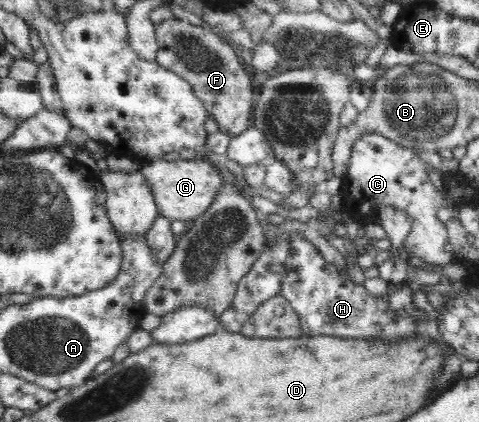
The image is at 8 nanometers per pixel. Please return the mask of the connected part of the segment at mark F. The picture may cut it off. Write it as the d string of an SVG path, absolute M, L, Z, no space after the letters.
M175 17L157 24L155 36L159 46L156 62L183 77L192 86L207 113L219 126L223 126L232 137L252 127L253 99L257 89L251 83L252 77L243 69L239 50L234 44L206 27L196 27Z

